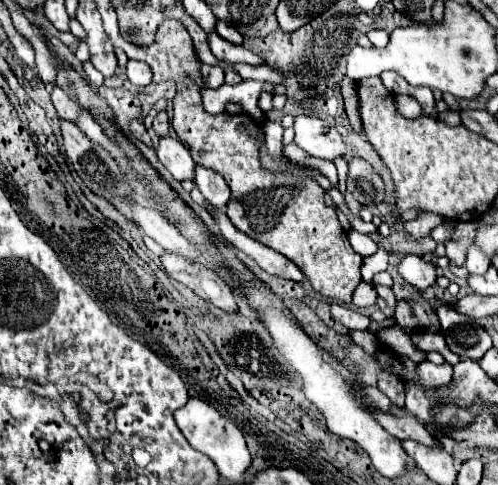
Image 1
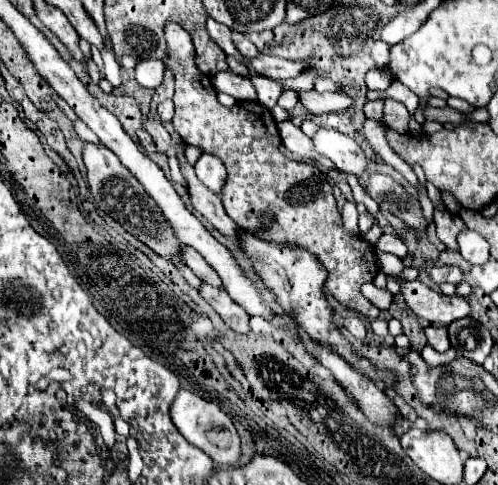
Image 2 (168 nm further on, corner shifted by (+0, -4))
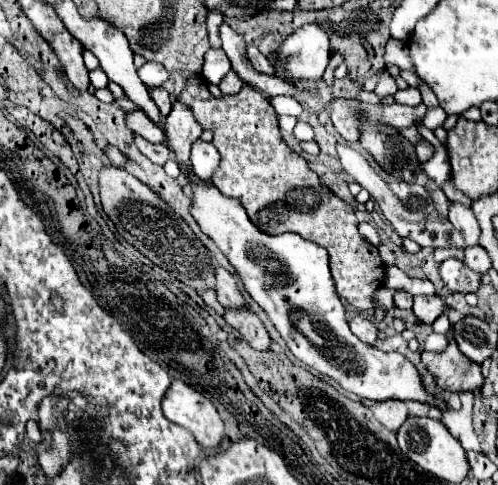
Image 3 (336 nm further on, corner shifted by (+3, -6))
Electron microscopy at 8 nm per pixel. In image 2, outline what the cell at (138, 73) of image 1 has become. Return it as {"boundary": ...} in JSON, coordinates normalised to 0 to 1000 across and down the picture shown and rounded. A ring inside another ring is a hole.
{"boundary":[[[283,124],[271,136],[271,165],[287,181],[315,181],[327,165],[327,148],[331,148],[331,136],[323,124]]]}

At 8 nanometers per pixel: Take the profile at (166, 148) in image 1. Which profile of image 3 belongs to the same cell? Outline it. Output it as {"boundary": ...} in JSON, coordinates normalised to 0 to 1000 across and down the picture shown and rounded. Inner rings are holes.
{"boundary":[[[285,227],[253,231],[253,260],[257,260],[269,276],[293,285],[297,293],[313,293],[313,297],[317,297],[317,293],[329,289],[329,272],[325,272],[317,260],[309,260],[305,247],[301,247]]]}

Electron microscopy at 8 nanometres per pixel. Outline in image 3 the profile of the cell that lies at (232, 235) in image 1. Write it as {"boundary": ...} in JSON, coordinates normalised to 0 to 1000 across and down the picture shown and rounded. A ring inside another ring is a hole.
{"boundary":[[[353,206],[345,214],[345,231],[333,239],[329,272],[333,272],[333,297],[349,318],[349,330],[357,330],[361,342],[373,342],[373,351],[382,351],[378,334],[382,297],[398,289],[406,276],[406,260],[394,252],[386,227]]]}

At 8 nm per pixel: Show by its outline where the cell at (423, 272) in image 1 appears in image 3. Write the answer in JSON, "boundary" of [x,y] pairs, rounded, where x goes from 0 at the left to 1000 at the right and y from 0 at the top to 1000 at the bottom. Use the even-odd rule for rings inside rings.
{"boundary":[[[900,532],[888,540],[884,569],[908,602],[928,602],[928,606],[956,602],[968,581],[968,565],[944,557],[932,540],[924,540],[916,532]]]}

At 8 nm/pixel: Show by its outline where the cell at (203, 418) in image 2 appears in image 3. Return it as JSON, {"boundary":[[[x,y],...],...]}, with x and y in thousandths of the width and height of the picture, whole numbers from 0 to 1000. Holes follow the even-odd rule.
{"boundary":[[[345,779],[325,821],[325,849],[341,870],[382,887],[406,924],[434,928],[442,920],[450,874],[430,833],[373,788]]]}

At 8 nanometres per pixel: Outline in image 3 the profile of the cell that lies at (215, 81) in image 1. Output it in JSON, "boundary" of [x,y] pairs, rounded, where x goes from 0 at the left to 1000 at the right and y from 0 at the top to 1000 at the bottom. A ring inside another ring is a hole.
{"boundary":[[[462,144],[442,169],[442,186],[450,198],[470,198],[482,190],[482,181],[486,181],[486,165],[478,161],[478,153],[470,144]]]}

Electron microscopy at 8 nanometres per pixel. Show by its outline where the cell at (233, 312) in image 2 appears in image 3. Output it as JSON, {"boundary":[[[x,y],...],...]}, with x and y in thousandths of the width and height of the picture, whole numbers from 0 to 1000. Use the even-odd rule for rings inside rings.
{"boundary":[[[462,635],[462,639],[454,639],[450,660],[466,676],[474,676],[502,705],[506,718],[526,722],[526,726],[542,722],[546,697],[542,697],[538,680],[530,676],[530,668],[522,664],[522,656],[510,643],[502,643],[502,639],[466,639]]]}

